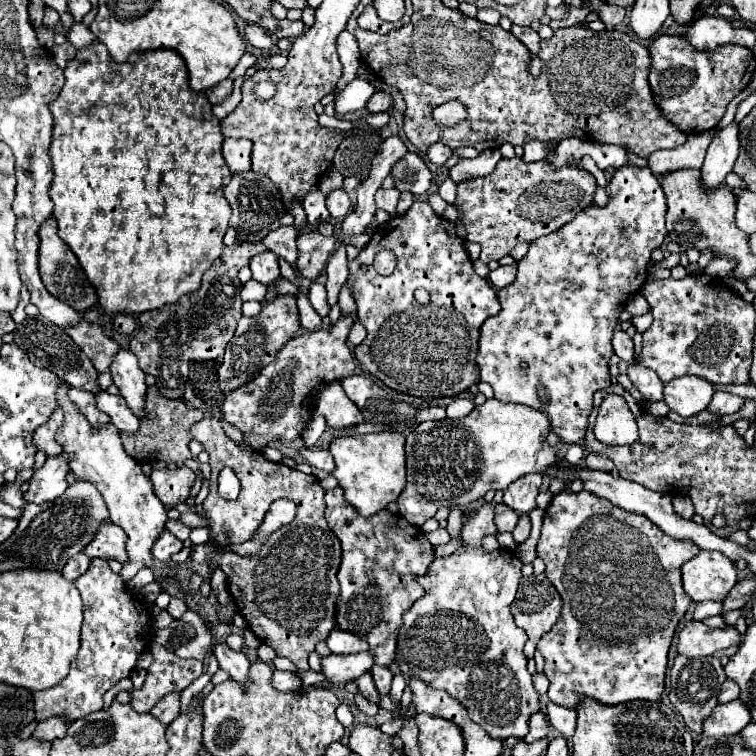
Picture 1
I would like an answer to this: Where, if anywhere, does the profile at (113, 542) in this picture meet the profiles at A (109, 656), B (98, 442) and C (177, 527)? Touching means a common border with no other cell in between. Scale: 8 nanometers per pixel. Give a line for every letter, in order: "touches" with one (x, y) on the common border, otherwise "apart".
A: touches (99, 557)
B: touches (124, 536)
C: apart

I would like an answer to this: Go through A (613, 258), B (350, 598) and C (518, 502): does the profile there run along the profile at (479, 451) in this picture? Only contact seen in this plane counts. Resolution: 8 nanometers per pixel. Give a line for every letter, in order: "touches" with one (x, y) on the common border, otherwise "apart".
A: touches (529, 407)
B: touches (407, 519)
C: touches (521, 476)

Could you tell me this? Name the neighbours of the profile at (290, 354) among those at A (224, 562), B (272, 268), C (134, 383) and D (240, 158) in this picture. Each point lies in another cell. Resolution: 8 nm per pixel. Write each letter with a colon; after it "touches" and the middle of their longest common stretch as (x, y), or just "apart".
A: touches (249, 448)
B: apart
C: apart
D: apart

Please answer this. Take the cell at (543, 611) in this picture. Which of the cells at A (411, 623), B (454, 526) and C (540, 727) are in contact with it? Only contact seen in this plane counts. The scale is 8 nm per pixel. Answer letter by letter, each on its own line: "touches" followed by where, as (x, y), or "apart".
A: touches (516, 623)
B: apart
C: apart

